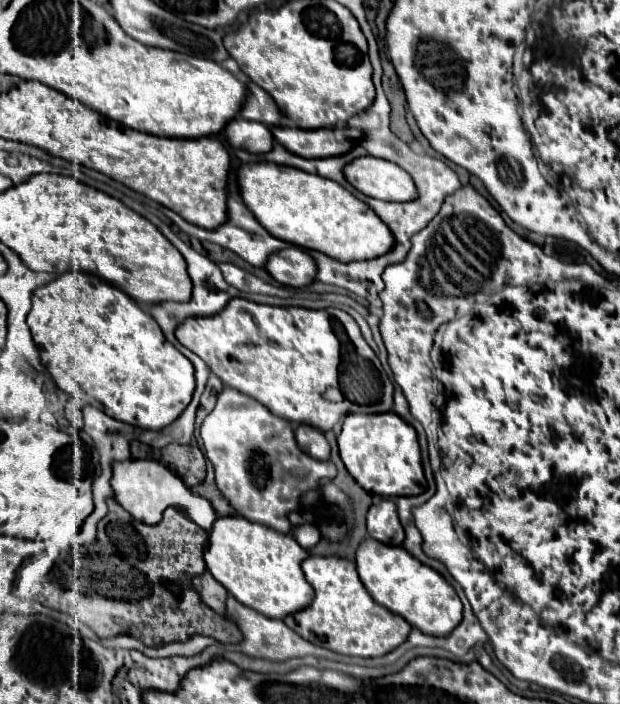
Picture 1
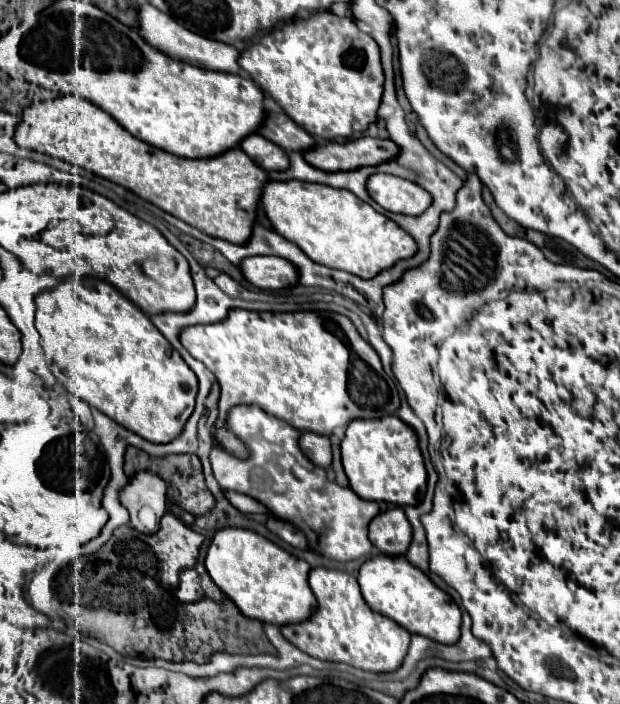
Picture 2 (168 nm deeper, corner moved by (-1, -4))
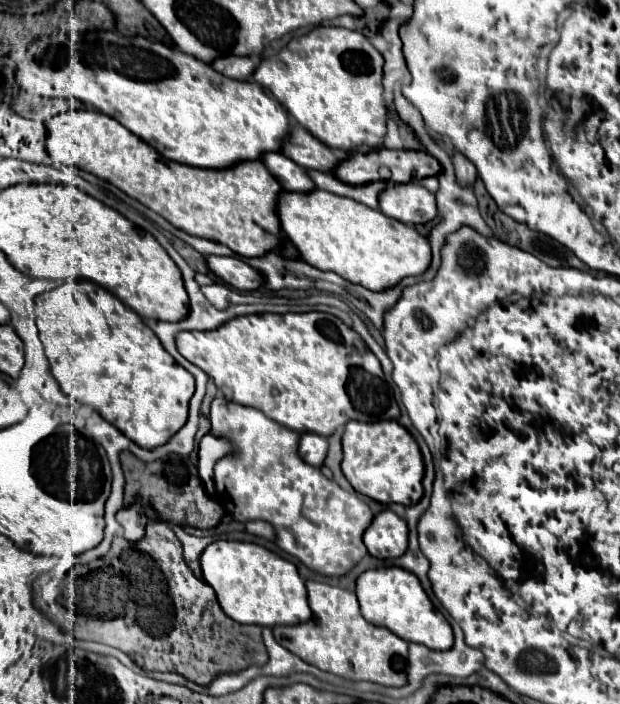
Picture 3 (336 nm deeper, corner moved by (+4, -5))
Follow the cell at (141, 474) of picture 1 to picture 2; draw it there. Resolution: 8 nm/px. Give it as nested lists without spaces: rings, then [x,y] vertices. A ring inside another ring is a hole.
[[[137,472],[119,496],[121,504],[131,516],[129,526],[143,534],[157,532],[159,520],[167,508],[165,494],[167,486],[159,476],[149,472]]]

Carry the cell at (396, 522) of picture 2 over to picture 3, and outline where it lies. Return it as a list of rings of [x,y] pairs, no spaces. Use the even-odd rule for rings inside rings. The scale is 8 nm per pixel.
[[[382,511],[364,533],[364,545],[378,559],[396,559],[408,547],[408,527],[394,511]]]

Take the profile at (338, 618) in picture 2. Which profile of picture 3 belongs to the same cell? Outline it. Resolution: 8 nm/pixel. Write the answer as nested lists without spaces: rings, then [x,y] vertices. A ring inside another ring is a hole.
[[[306,581],[306,589],[314,621],[292,627],[274,627],[274,637],[282,647],[322,671],[330,671],[352,681],[374,681],[388,687],[400,687],[402,683],[406,683],[406,641],[402,641],[398,635],[384,627],[368,623],[362,617],[358,609],[358,599],[352,591],[320,581]]]

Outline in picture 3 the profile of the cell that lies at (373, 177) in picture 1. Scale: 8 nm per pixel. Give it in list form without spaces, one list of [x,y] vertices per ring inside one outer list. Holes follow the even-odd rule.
[[[392,183],[378,195],[380,211],[406,225],[428,223],[436,217],[434,195],[418,183]]]

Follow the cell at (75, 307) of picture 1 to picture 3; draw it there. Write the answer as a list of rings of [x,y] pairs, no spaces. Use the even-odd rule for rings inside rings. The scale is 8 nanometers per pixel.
[[[68,279],[60,287],[38,295],[34,299],[34,313],[50,373],[74,401],[92,405],[108,423],[144,449],[164,445],[186,423],[188,401],[194,395],[194,377],[174,361],[142,317],[116,295],[92,281]]]

